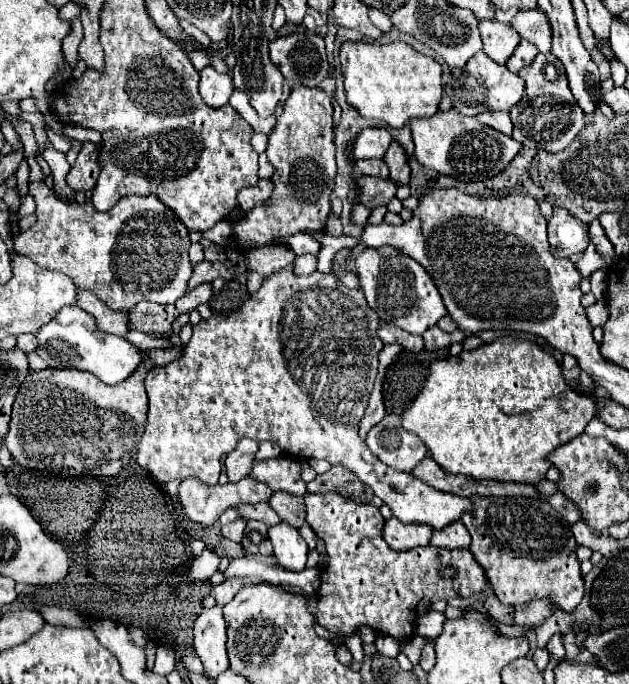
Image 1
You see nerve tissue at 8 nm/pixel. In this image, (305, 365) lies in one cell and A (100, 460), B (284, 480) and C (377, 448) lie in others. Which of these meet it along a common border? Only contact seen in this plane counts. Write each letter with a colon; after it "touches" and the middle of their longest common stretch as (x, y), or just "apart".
A: touches (148, 400)
B: touches (291, 455)
C: touches (384, 462)

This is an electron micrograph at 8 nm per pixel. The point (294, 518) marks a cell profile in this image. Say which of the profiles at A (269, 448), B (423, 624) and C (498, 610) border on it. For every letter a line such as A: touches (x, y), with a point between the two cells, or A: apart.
A: apart
B: apart
C: touches (305, 509)

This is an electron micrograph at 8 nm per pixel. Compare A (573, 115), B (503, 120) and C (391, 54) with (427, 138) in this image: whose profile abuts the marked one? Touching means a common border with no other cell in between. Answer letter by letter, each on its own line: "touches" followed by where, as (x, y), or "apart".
A: touches (517, 140)
B: touches (491, 127)
C: touches (423, 117)

